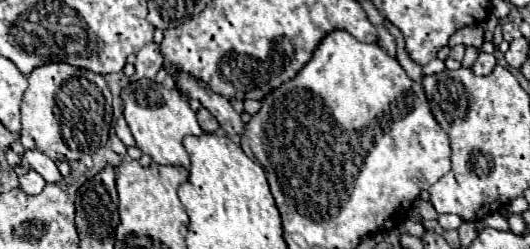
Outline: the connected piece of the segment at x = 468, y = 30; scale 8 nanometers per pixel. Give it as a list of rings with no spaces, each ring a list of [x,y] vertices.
[[[473,24],[473,26],[465,26],[461,30],[457,30],[451,40],[449,46],[457,46],[457,44],[465,44],[465,46],[477,46],[477,42],[483,42],[483,28],[481,24]]]

